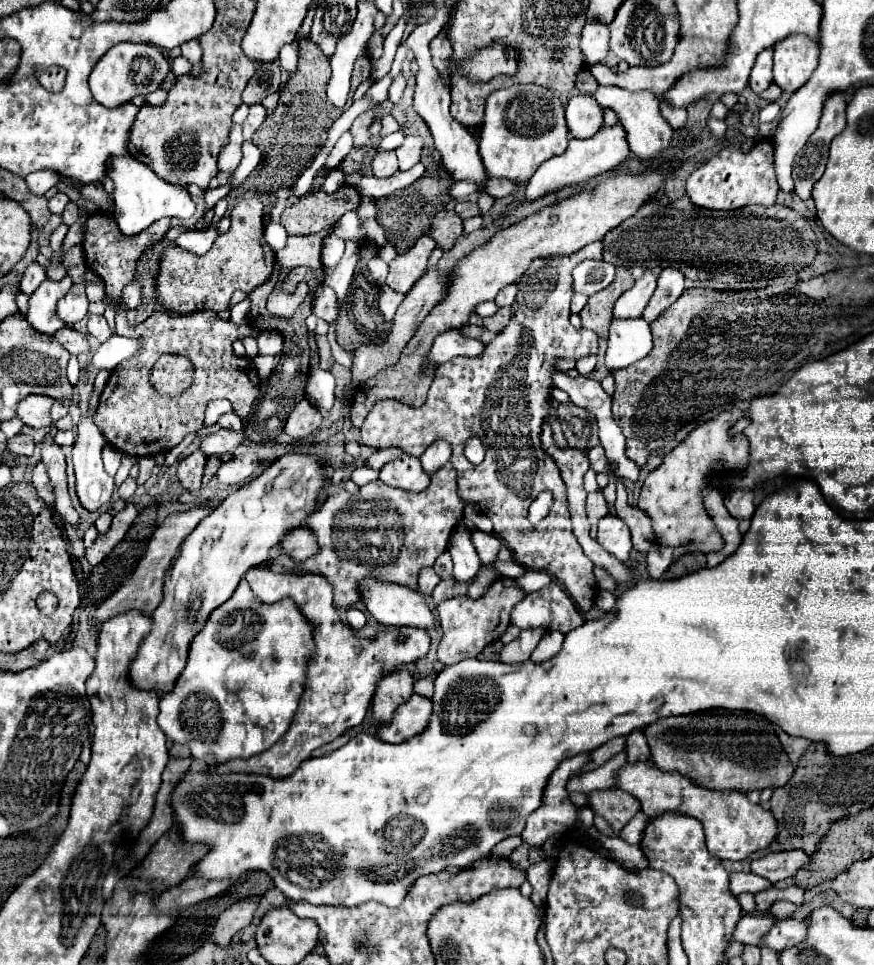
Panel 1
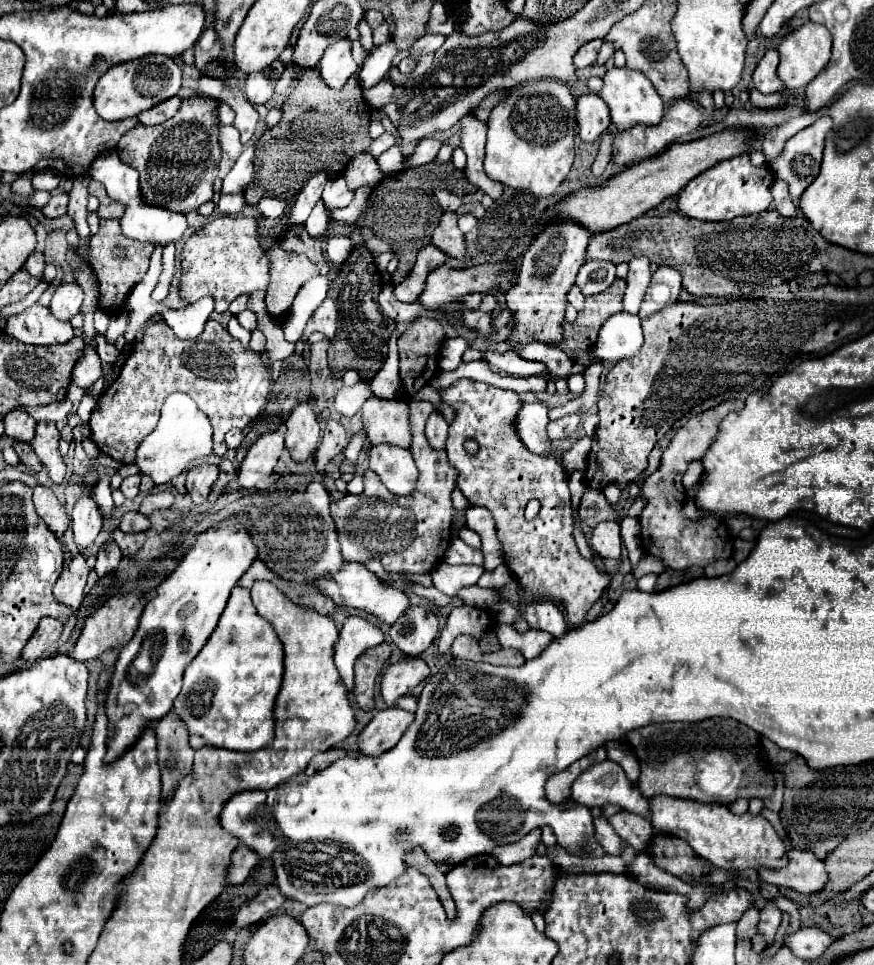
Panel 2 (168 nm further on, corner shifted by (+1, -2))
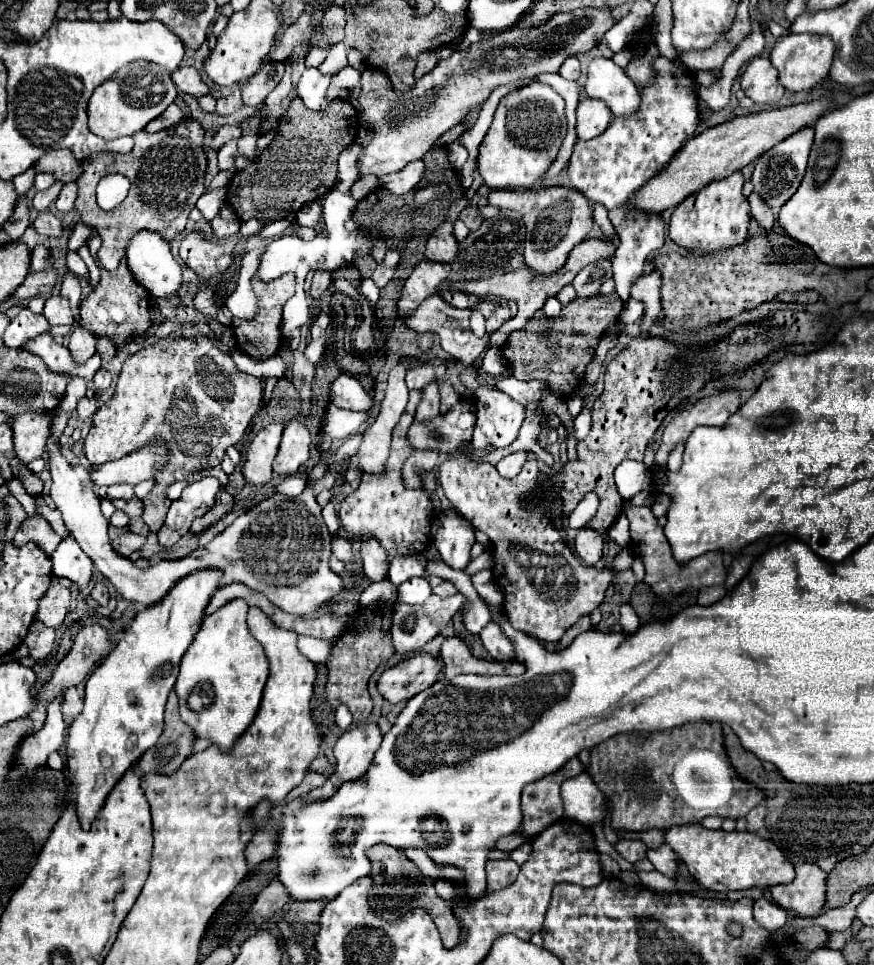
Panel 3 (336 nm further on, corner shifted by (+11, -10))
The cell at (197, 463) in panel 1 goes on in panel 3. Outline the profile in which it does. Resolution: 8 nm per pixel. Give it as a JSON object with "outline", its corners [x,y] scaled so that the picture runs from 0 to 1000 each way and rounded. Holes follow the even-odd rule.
{"outline":[[[233,494],[229,498],[217,501],[206,517],[197,519],[190,540],[181,550],[181,561],[185,567],[197,567],[220,544],[222,536],[233,534],[243,523],[252,501],[245,494]]]}

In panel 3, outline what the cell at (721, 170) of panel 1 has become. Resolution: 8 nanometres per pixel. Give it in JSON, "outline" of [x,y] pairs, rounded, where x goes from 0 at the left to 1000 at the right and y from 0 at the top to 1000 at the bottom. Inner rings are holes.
{"outline":[[[842,177],[828,185],[815,188],[799,200],[785,204],[778,212],[773,212],[773,217],[767,223],[764,231],[767,248],[783,258],[808,258],[808,260],[831,258],[849,252],[856,244],[856,231],[860,227],[858,212],[849,200],[849,194],[851,181]]]}

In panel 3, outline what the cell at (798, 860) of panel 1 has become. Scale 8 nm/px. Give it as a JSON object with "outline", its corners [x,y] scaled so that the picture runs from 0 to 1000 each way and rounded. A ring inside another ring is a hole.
{"outline":[[[915,894],[911,896],[908,913],[883,917],[881,925],[892,940],[906,942],[906,946],[915,950],[934,950],[943,938],[945,909],[947,907],[936,896]]]}

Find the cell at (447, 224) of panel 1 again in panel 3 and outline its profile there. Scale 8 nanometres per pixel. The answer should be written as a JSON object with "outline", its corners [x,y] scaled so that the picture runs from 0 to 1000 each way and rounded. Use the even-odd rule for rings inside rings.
{"outline":[[[508,229],[492,246],[487,252],[487,268],[492,270],[503,270],[503,273],[517,273],[524,260],[524,250],[517,241],[517,231]]]}

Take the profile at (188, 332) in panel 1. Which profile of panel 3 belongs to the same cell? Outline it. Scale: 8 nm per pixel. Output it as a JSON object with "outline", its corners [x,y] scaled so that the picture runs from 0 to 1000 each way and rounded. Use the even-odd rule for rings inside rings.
{"outline":[[[229,345],[215,349],[192,347],[144,372],[128,413],[121,416],[105,434],[108,438],[103,440],[103,447],[96,455],[96,472],[105,482],[114,482],[128,476],[128,469],[133,472],[133,476],[137,476],[176,453],[188,453],[190,457],[195,457],[195,467],[197,467],[195,480],[185,490],[178,492],[178,505],[174,509],[174,515],[165,519],[162,538],[172,546],[172,550],[178,552],[185,546],[190,538],[190,530],[195,525],[195,517],[190,515],[188,505],[199,498],[213,498],[215,492],[224,488],[247,484],[256,474],[259,463],[270,461],[275,457],[281,442],[286,440],[286,434],[295,426],[297,416],[300,416],[300,393],[277,387],[265,374],[265,370],[252,364],[240,349]]]}

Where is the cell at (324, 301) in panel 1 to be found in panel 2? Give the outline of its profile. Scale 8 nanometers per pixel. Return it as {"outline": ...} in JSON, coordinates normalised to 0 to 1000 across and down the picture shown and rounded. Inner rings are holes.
{"outline":[[[371,310],[366,320],[359,324],[359,328],[352,333],[348,347],[352,349],[359,343],[366,343],[373,347],[373,351],[380,351],[384,345],[384,333],[387,333],[387,320],[380,310]]]}

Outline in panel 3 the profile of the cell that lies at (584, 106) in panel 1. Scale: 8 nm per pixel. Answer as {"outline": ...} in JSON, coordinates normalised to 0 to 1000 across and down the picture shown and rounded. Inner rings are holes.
{"outline":[[[666,103],[659,113],[659,138],[661,144],[680,144],[693,136],[700,125],[700,117],[693,107],[684,103]]]}

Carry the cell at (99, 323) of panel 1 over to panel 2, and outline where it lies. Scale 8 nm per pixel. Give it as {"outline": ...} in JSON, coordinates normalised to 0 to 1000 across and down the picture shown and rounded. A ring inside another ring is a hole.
{"outline":[[[110,347],[110,353],[112,353],[112,368],[114,368],[117,376],[133,376],[137,364],[133,360],[124,358],[121,351],[119,351],[119,347]]]}

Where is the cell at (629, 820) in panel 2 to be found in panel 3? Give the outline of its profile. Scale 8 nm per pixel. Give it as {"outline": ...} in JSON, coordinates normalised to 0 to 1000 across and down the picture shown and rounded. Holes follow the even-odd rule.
{"outline":[[[707,869],[705,872],[705,882],[721,894],[728,894],[730,890],[739,888],[739,876],[735,872],[725,872],[725,869]]]}

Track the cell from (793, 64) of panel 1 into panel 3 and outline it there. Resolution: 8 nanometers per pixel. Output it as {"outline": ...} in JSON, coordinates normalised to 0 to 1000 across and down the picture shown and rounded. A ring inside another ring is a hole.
{"outline":[[[902,34],[895,36],[883,55],[881,55],[881,63],[883,67],[890,72],[890,86],[902,92],[902,94],[920,94],[931,90],[936,84],[941,84],[947,74],[950,74],[950,65],[954,61],[954,45],[950,38],[945,36],[931,36],[931,34]]]}

